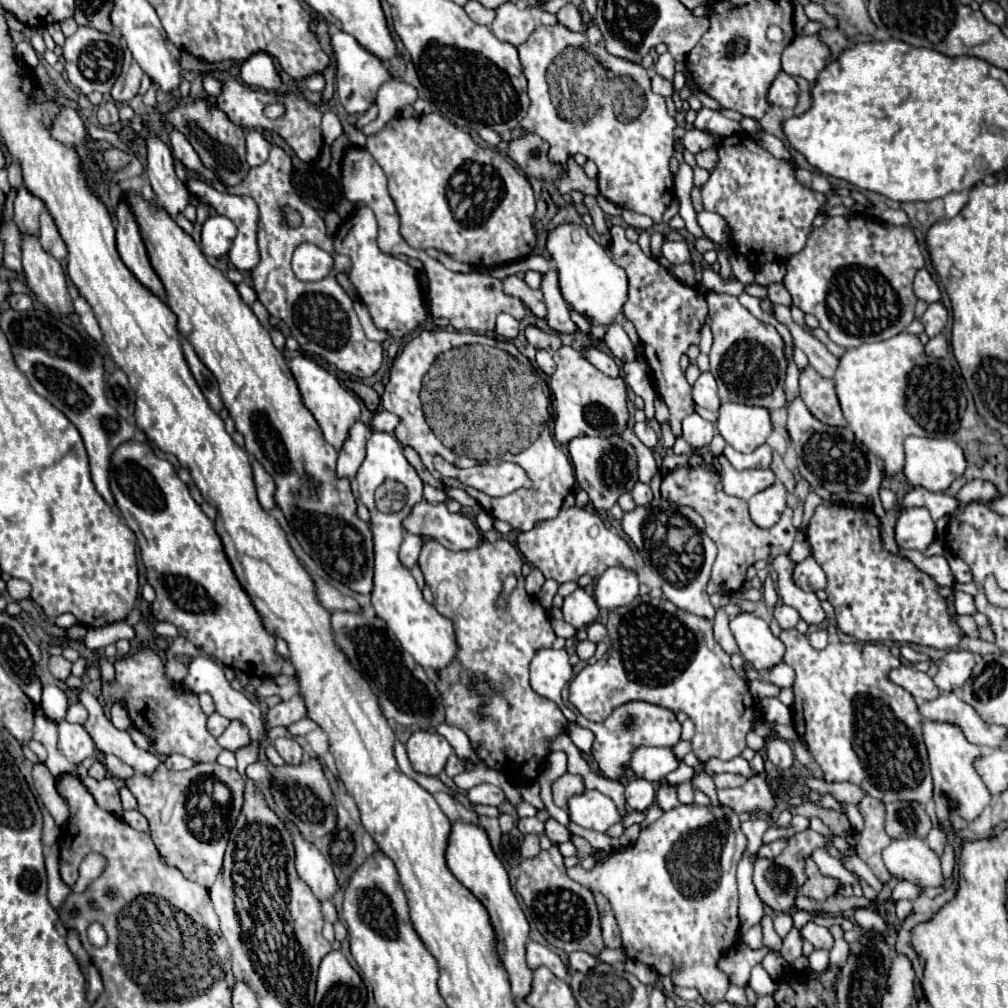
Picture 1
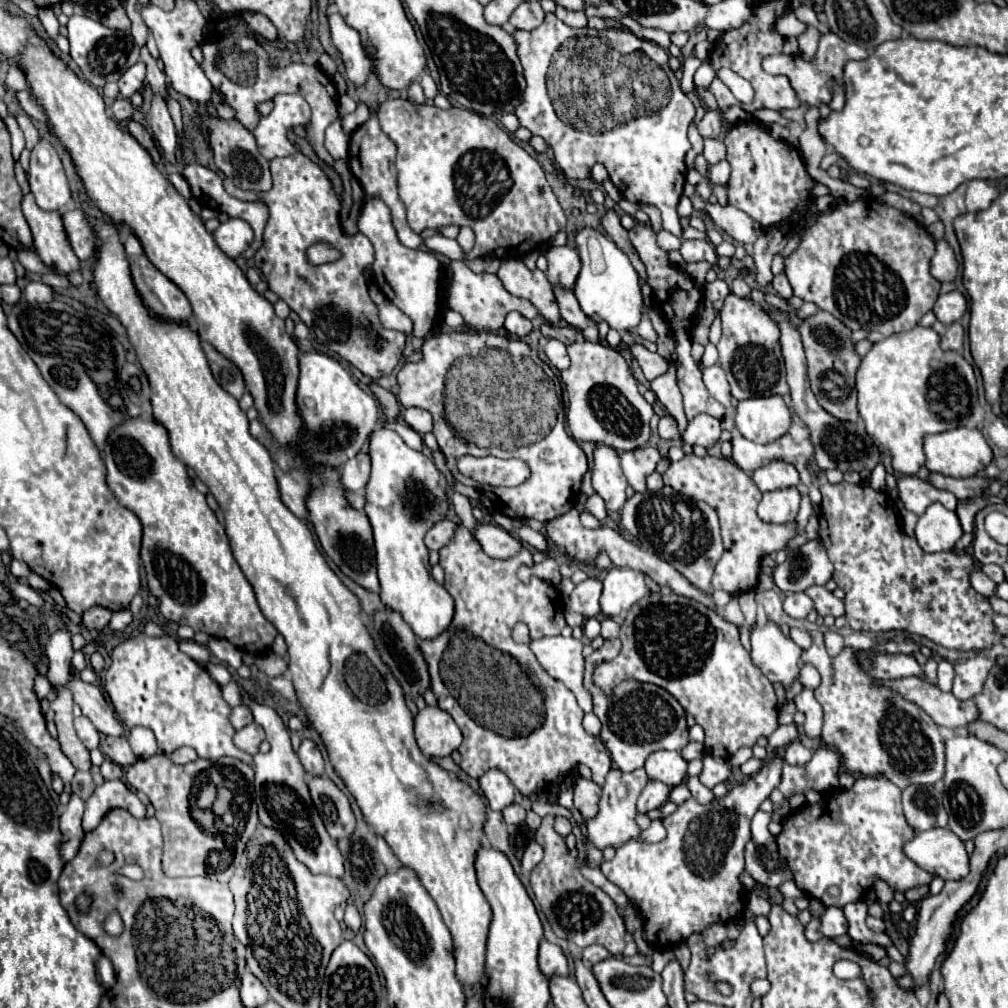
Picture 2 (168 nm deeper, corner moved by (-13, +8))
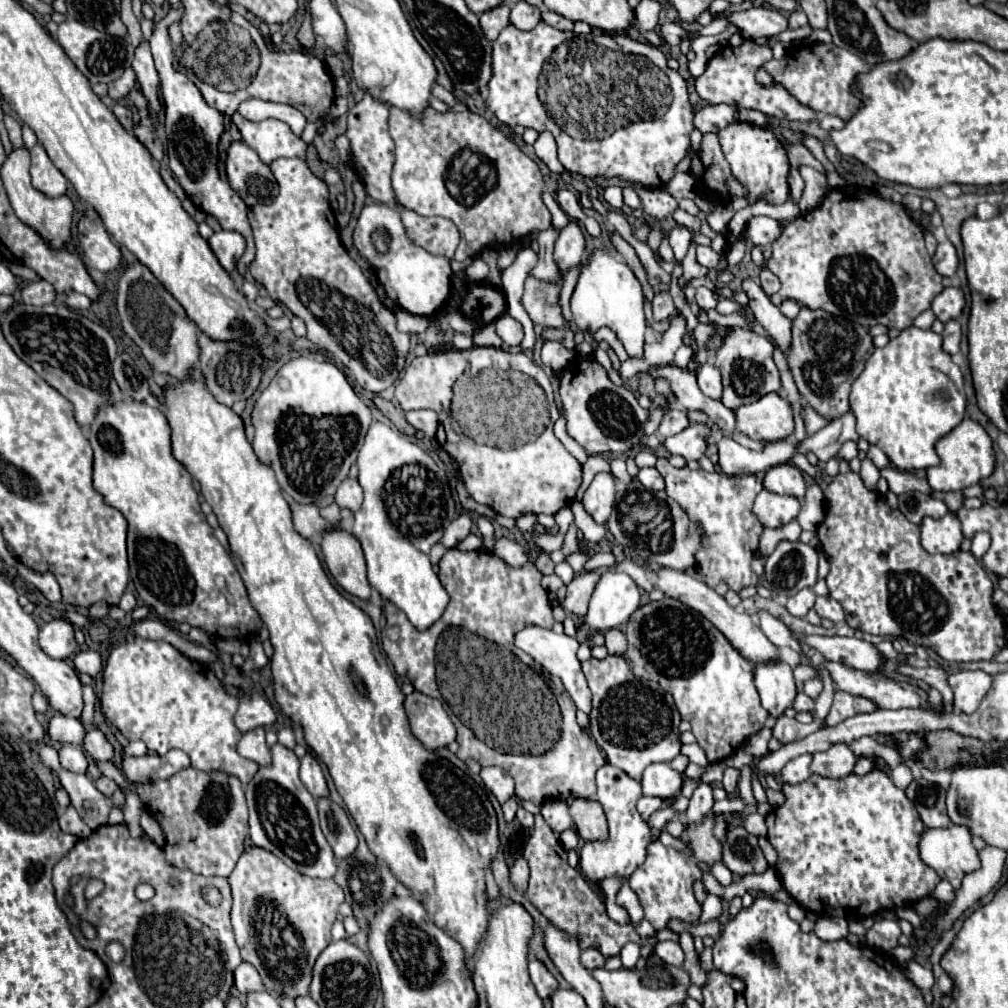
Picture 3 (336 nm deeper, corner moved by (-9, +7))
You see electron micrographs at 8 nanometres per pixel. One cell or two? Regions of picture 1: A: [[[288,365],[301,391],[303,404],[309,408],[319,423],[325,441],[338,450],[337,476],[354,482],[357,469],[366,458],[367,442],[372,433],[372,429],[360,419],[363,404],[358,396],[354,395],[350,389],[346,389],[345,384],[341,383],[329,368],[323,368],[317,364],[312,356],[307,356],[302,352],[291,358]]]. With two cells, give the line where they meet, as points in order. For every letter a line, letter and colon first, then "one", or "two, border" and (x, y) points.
A: two, border (360, 419), (347, 430), (347, 436), (338, 451)

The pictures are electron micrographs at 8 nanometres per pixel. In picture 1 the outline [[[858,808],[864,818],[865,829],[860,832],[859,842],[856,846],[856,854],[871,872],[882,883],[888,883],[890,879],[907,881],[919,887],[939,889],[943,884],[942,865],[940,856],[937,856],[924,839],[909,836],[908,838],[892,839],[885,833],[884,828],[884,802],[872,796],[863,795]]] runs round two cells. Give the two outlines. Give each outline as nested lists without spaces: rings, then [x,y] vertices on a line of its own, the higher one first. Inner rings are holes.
[[[863,795],[858,808],[863,815],[865,829],[860,832],[859,842],[854,846],[856,854],[880,882],[888,883],[892,876],[885,868],[882,850],[892,842],[892,838],[885,833],[884,802],[870,795]]]
[[[909,836],[908,838],[892,839],[882,850],[882,859],[892,879],[896,881],[907,881],[919,887],[939,889],[943,884],[942,865],[940,856],[937,856],[924,839]]]

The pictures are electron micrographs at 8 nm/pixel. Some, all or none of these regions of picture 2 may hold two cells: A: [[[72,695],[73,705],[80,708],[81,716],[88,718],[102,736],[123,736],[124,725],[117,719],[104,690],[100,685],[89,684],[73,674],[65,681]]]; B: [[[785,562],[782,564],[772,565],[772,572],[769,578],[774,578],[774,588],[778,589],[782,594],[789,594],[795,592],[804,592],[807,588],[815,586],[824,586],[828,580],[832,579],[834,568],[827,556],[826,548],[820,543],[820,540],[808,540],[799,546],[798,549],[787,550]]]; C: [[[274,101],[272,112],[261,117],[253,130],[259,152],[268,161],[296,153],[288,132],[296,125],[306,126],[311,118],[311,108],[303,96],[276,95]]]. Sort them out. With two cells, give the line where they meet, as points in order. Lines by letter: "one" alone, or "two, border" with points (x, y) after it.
A: one
B: one
C: one

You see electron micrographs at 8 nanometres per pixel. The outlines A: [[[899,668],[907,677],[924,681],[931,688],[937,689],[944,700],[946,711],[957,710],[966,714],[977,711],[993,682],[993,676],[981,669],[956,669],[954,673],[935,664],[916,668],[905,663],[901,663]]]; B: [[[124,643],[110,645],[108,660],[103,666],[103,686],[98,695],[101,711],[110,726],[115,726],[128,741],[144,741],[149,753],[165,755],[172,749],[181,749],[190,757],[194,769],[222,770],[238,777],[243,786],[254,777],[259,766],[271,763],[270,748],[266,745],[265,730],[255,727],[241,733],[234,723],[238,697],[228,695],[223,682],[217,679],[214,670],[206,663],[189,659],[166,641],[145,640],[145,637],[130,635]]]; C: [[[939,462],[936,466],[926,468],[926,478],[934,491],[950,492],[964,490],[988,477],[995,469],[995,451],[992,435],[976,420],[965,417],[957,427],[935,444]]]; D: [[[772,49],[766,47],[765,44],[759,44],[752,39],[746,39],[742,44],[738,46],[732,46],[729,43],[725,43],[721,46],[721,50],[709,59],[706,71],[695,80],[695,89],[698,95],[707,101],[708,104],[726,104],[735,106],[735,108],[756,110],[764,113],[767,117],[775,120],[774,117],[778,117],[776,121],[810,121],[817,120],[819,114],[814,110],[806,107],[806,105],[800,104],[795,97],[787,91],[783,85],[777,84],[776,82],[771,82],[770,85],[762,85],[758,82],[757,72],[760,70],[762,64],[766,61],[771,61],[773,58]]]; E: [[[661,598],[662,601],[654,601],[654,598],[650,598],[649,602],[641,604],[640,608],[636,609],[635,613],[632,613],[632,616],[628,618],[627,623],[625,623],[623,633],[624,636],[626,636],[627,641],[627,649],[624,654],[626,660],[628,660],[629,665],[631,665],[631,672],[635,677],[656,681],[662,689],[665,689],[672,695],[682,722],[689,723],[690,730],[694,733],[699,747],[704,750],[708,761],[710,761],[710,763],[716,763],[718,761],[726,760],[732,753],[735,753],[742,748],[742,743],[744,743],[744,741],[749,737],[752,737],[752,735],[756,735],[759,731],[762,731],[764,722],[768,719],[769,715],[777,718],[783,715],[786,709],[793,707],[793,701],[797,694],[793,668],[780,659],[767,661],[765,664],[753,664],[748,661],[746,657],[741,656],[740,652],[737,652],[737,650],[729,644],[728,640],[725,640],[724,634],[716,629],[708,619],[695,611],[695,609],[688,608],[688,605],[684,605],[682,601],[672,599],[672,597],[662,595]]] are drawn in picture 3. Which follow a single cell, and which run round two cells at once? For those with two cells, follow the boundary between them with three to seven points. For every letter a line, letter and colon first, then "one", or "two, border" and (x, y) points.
A: two, border (950, 671), (947, 682), (952, 691), (953, 709)
B: two, border (243, 734), (237, 740), (236, 750), (242, 756), (251, 759), (258, 766)
C: one
D: one
E: two, border (753, 664), (752, 674), (755, 688), (759, 695), (761, 706), (769, 714)

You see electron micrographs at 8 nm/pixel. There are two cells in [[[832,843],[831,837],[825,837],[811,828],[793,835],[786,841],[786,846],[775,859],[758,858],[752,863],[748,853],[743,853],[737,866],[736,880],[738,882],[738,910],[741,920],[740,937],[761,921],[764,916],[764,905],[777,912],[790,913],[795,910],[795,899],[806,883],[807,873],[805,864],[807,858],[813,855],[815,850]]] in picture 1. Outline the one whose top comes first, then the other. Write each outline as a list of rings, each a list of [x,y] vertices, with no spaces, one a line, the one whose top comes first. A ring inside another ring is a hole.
[[[808,827],[787,840],[785,849],[775,859],[758,858],[754,862],[752,879],[756,892],[764,905],[777,914],[793,912],[796,896],[801,892],[807,880],[807,873],[805,873],[807,858],[813,855],[815,850],[825,847],[828,843],[832,843],[831,837],[825,837]]]
[[[743,853],[737,866],[736,880],[738,882],[738,910],[741,920],[740,937],[761,921],[764,916],[764,903],[760,900],[752,879],[754,863],[748,853]]]

